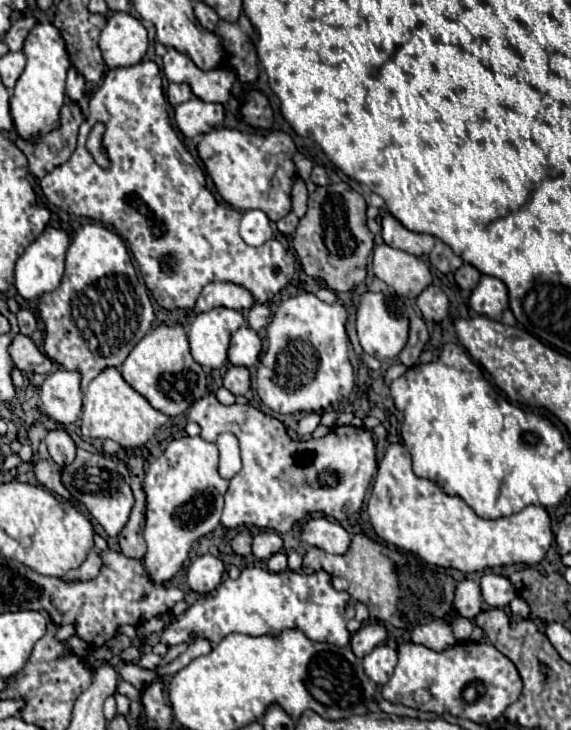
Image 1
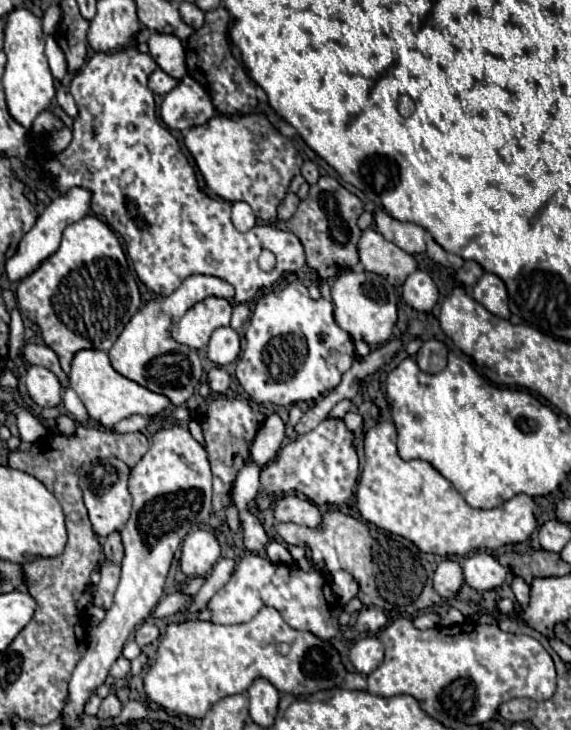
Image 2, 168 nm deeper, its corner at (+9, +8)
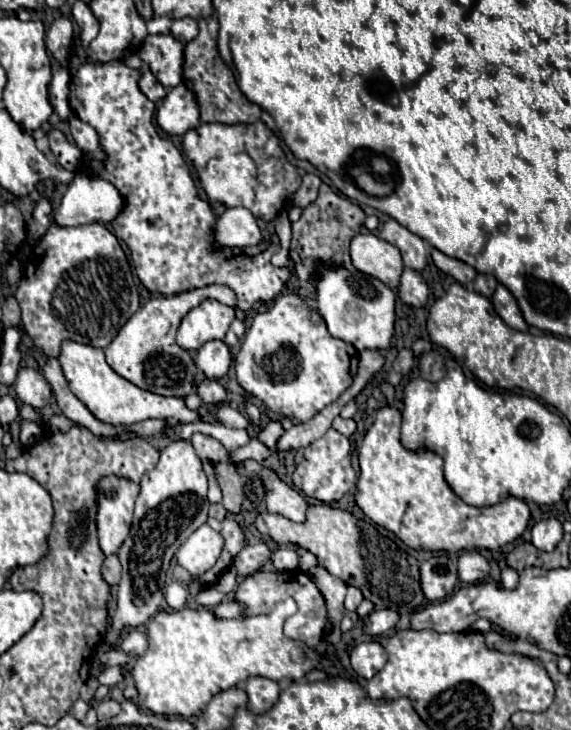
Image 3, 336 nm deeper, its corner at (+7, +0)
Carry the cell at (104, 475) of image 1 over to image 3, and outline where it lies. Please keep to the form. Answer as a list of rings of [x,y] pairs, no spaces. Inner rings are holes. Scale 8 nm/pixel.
[[[111,475],[99,483],[97,529],[99,529],[99,545],[105,555],[117,553],[123,541],[127,539],[137,495],[139,485],[129,479]]]

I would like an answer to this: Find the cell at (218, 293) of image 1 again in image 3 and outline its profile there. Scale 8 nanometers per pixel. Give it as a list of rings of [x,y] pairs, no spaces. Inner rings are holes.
[[[209,285],[209,287],[203,287],[203,289],[183,291],[183,293],[171,295],[171,297],[149,299],[123,325],[123,329],[119,329],[119,333],[115,335],[115,341],[111,341],[111,345],[107,345],[105,357],[107,357],[109,367],[117,375],[131,381],[133,385],[137,385],[145,391],[157,393],[157,395],[181,397],[183,399],[185,395],[193,393],[195,391],[193,377],[195,377],[197,367],[195,367],[189,351],[175,345],[175,331],[177,331],[181,319],[205,299],[217,299],[219,303],[225,303],[229,307],[235,307],[235,301],[237,301],[235,291],[227,285]]]

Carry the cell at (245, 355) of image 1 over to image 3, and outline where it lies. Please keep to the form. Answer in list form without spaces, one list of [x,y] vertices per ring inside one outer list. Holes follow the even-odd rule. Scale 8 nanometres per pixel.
[[[207,341],[195,355],[195,365],[207,379],[221,379],[231,367],[231,351],[223,341]]]

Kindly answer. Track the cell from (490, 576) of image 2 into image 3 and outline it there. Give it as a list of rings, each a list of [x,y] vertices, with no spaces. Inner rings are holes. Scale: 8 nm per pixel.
[[[465,551],[459,555],[459,579],[465,583],[477,583],[489,575],[487,559],[477,551]]]

